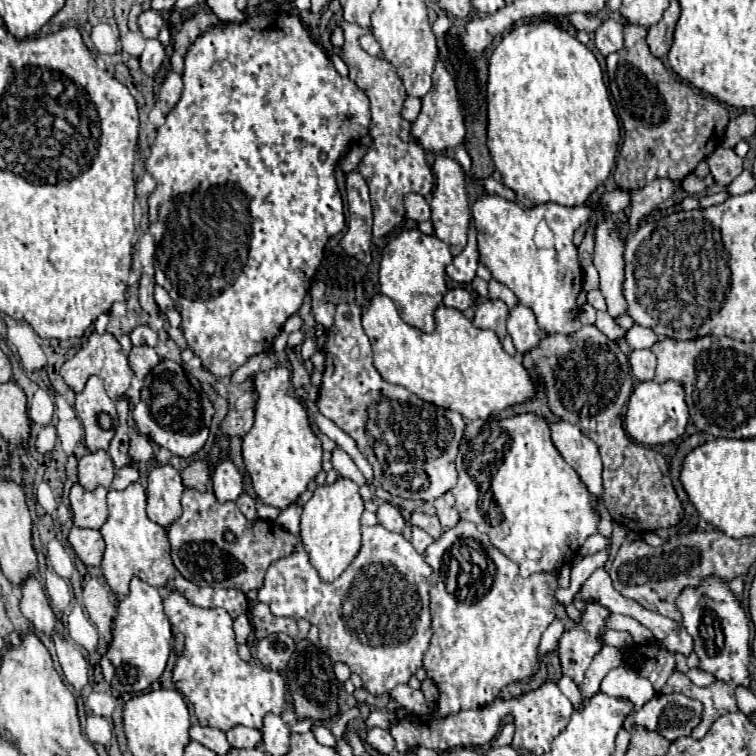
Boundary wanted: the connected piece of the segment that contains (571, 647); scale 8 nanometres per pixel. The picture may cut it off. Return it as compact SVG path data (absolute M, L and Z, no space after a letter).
M592 602L586 604L586 610L582 612L580 624L576 624L574 630L564 632L558 642L562 672L572 678L576 686L582 684L584 674L594 658L594 654L602 648L598 636L604 630L604 620L610 614L608 608Z

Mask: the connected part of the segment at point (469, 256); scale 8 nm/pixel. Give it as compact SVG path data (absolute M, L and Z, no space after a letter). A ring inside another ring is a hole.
M470 226L466 248L452 260L452 266L448 266L446 272L448 272L448 276L450 276L454 282L468 284L468 282L472 282L472 278L476 276L476 268L478 268L476 230L474 230L474 226Z

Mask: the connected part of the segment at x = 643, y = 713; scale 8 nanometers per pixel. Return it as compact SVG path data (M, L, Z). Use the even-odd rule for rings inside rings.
M656 694L640 710L628 716L626 728L636 724L674 742L682 736L690 736L692 728L696 728L696 724L700 722L702 710L704 706L700 704L700 700L692 700L684 694Z

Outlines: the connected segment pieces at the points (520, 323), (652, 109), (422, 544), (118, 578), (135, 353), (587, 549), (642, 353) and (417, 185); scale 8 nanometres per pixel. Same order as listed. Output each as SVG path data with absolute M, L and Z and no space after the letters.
M518 304L516 308L510 310L510 318L508 318L508 334L516 346L516 350L520 354L530 352L532 348L536 348L536 344L540 344L542 340L542 330L536 324L536 316L530 308Z
M626 22L624 48L606 56L608 88L624 126L622 148L616 156L618 188L638 190L654 178L682 182L700 160L708 158L724 136L728 110L716 98L694 90L654 58L646 44L646 28Z
M412 526L412 546L422 554L430 544L432 544L434 540L432 540L432 536L428 536L422 528L416 528L416 526Z
M132 482L124 490L110 490L108 510L108 520L100 528L100 534L106 542L106 552L100 568L116 598L124 598L128 594L132 576L142 578L150 586L166 586L176 568L170 558L166 530L160 524L152 522L146 514L146 490L142 488L142 484Z
M134 346L128 354L128 362L130 362L134 376L144 380L144 376L160 362L160 358L158 358L156 350L150 346Z
M592 534L586 542L584 542L584 548L580 548L580 554L582 556L590 556L590 554L596 554L604 548L610 546L610 540L606 540L602 534Z
M634 350L628 358L630 370L636 380L652 380L654 378L654 368L656 368L656 356L650 350Z
M344 22L346 42L342 46L342 60L350 70L350 80L370 100L372 144L366 150L364 158L360 160L358 172L364 176L370 188L370 200L372 200L372 212L374 212L374 236L386 236L398 224L402 224L406 216L404 196L408 192L418 192L422 196L428 196L434 186L434 176L424 160L424 150L416 142L410 142L410 122L406 122L400 116L402 104L406 100L406 90L402 86L402 80L396 76L394 68L384 58L370 56L360 48L358 44L360 34L366 34L366 30L356 24Z

